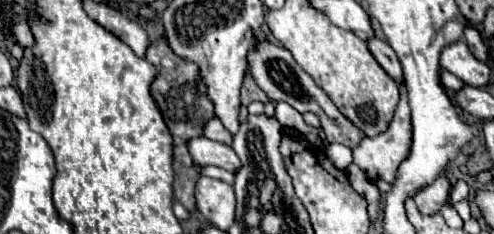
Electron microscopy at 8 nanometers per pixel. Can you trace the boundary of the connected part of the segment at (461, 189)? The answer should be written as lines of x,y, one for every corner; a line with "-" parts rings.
458,180
458,182
454,184
450,196
448,196
448,204
452,204
452,206
458,204
460,200
466,198
466,194
468,194
468,186
466,186
466,182
464,182
464,180

